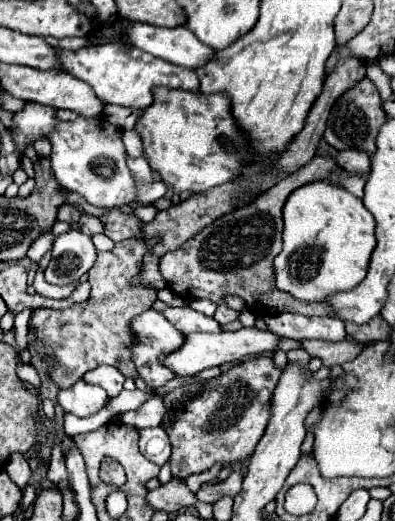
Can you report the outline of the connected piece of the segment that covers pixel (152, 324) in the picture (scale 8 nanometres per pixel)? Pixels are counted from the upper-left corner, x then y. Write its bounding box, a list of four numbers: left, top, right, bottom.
[131,310,181,388]

